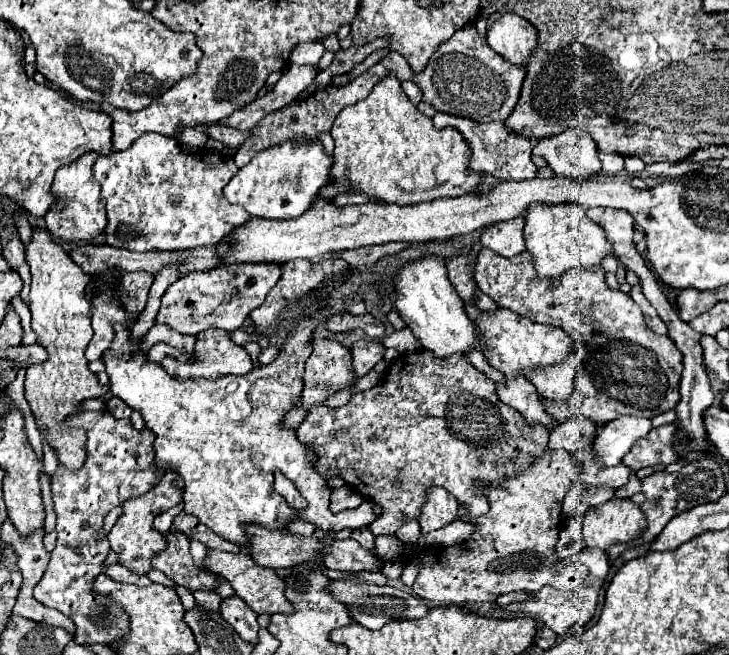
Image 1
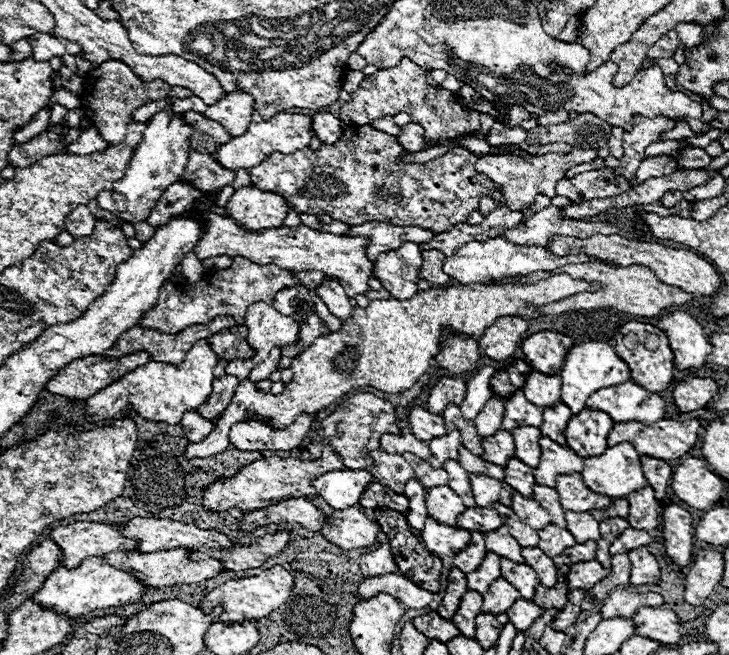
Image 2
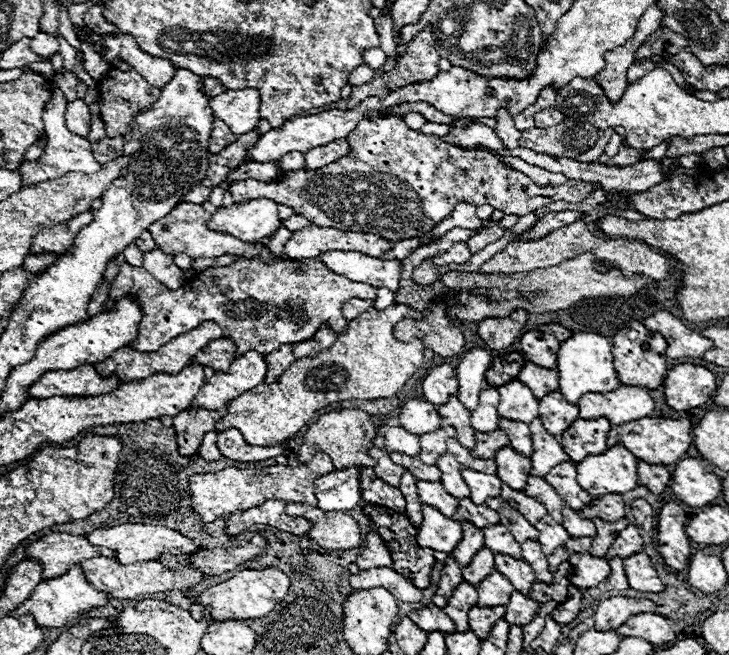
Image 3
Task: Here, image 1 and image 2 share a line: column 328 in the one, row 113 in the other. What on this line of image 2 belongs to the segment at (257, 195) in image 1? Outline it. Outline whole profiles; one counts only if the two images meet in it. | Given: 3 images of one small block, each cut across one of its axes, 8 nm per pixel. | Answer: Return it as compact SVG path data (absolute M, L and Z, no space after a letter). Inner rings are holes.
M166 108L154 114L150 124L142 132L142 144L138 144L134 158L126 168L126 176L118 180L118 184L114 184L112 188L114 192L102 192L102 196L98 196L98 206L130 224L146 220L152 206L162 196L162 192L170 184L174 184L184 172L184 166L188 162L188 150L190 150L188 146L190 134L192 134L192 128L186 126L180 114L174 114L172 108Z

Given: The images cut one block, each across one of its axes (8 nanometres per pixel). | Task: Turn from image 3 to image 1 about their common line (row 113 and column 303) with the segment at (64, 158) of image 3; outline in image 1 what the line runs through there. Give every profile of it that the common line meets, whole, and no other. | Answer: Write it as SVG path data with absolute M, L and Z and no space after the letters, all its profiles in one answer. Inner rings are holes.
M322 42L298 44L298 46L294 48L294 52L290 54L290 62L294 62L294 64L304 64L304 66L316 66L324 52L326 52L326 48L324 48Z

